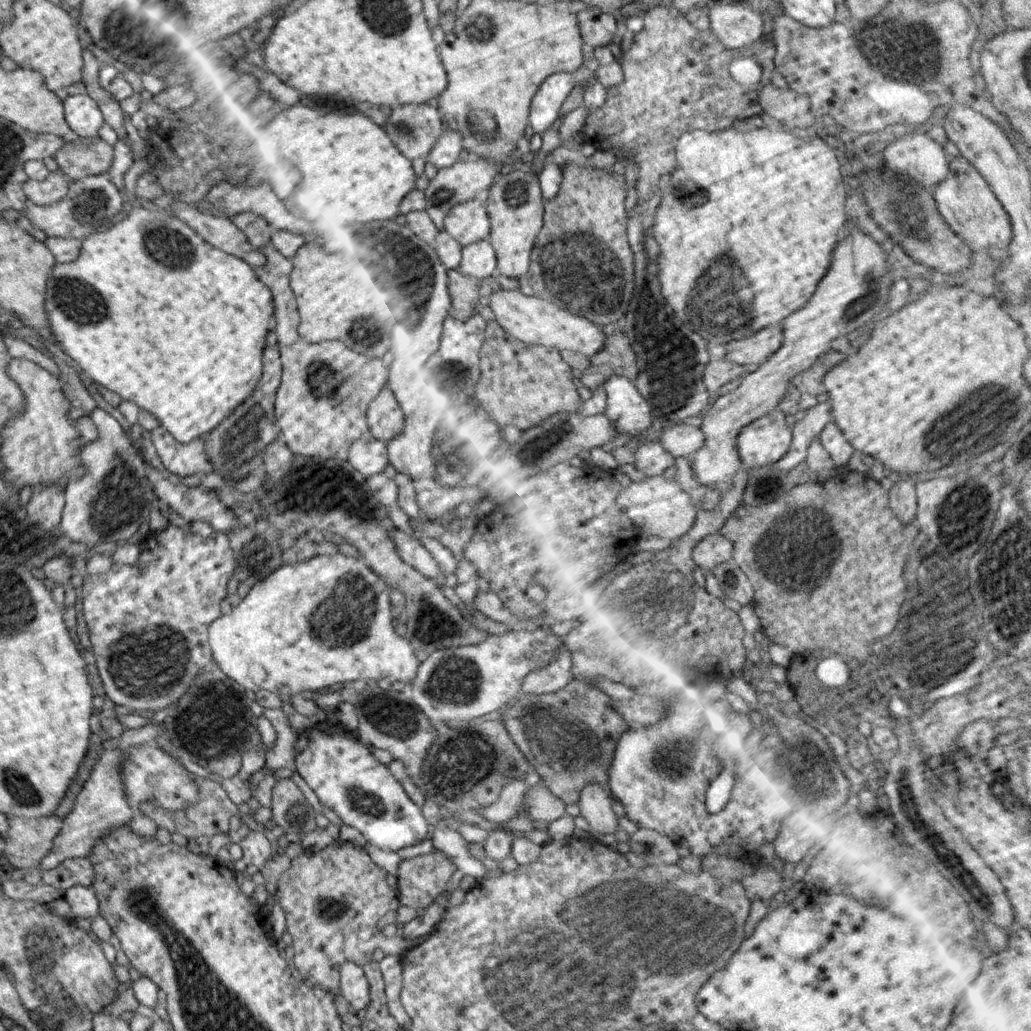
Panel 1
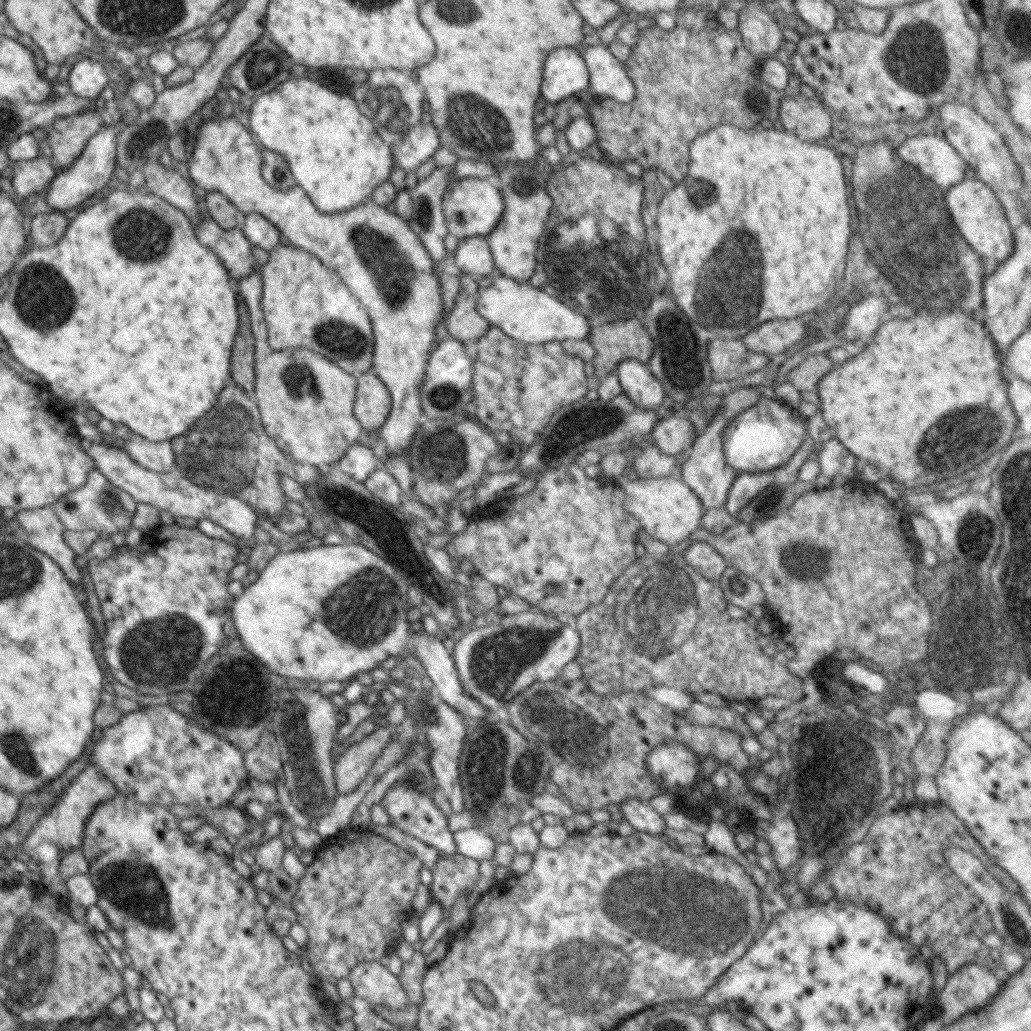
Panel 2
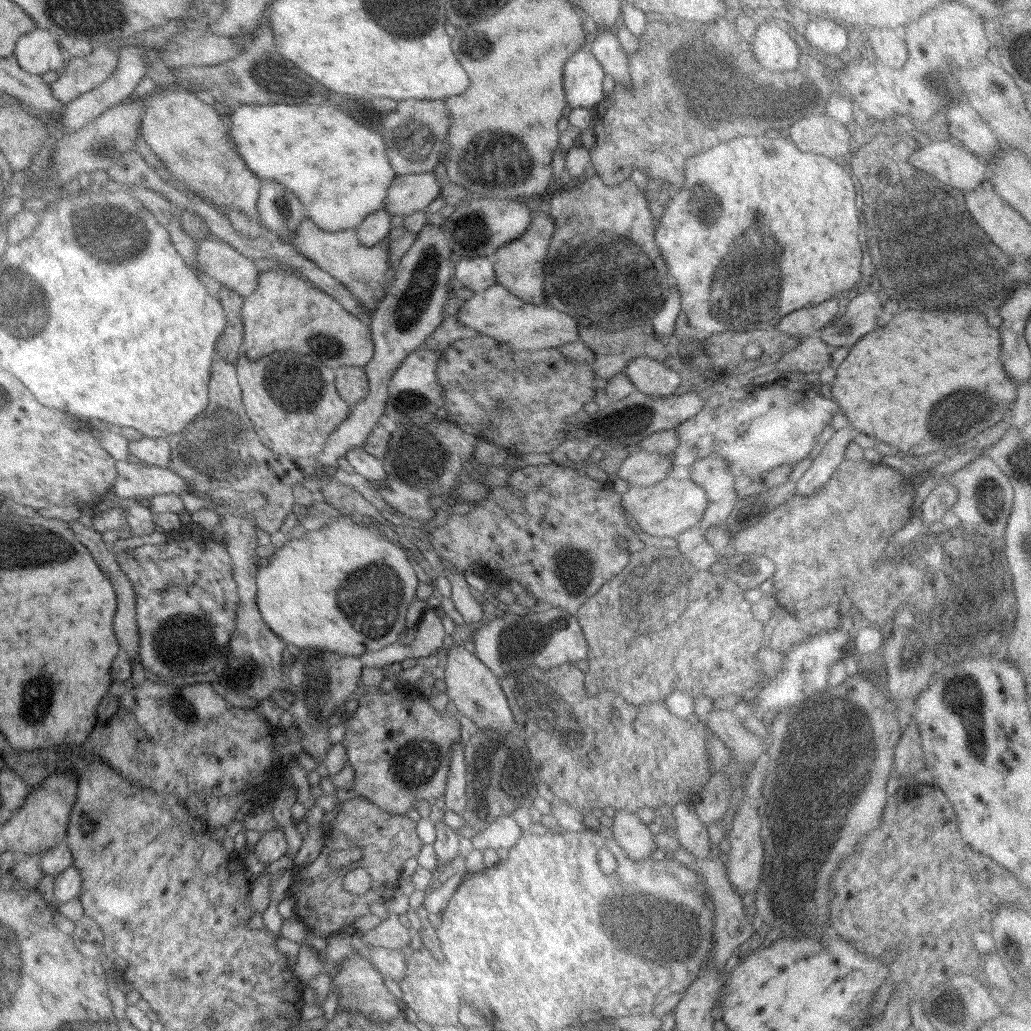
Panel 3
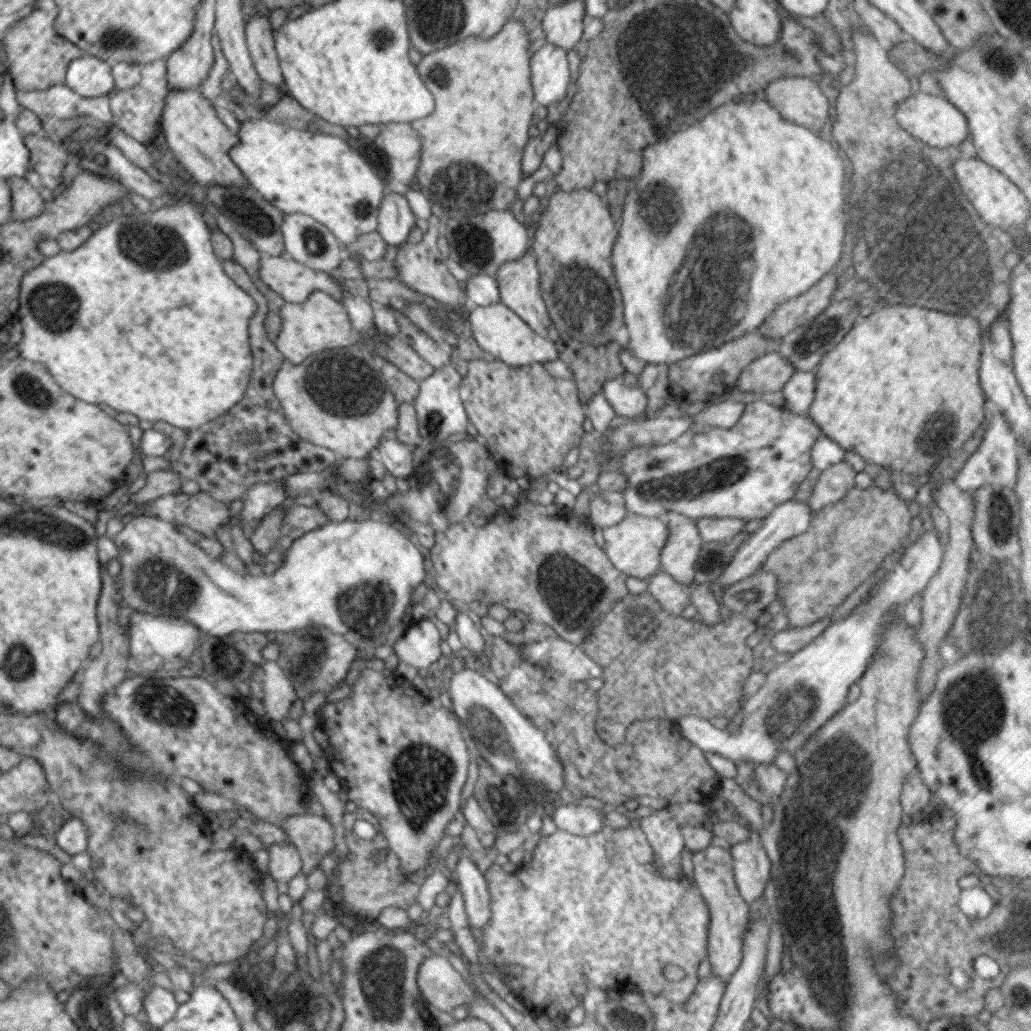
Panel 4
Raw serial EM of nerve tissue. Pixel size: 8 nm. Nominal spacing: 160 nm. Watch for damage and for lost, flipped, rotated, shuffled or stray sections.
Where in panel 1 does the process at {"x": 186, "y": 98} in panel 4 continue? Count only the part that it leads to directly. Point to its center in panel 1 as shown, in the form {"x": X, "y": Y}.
{"x": 407, "y": 285}

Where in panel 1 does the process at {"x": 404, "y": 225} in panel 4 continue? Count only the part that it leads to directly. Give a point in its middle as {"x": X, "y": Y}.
{"x": 447, "y": 150}

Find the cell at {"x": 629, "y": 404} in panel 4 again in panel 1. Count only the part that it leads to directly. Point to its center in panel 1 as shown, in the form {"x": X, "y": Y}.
{"x": 629, "y": 414}

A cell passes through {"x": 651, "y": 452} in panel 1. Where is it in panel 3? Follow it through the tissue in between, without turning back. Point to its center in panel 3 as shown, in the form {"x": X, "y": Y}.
{"x": 642, "y": 469}

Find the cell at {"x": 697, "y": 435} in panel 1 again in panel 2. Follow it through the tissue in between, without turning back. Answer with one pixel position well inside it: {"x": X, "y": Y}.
{"x": 673, "y": 436}

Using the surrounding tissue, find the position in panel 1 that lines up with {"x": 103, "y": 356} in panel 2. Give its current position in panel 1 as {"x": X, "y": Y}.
{"x": 138, "y": 351}

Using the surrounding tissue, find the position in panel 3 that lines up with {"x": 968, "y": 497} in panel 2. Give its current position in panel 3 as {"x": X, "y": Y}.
{"x": 974, "y": 460}

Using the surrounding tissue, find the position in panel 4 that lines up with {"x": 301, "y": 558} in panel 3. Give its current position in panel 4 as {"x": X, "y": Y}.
{"x": 306, "y": 556}

